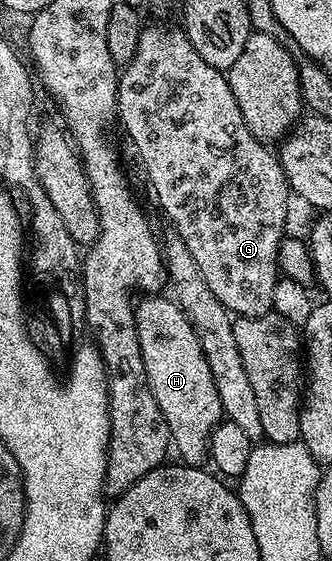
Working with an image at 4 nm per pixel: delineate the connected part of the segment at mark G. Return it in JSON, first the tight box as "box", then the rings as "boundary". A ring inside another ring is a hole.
{"box":[117,24,292,318],"boundary":[[[150,24],[143,28],[132,59],[118,79],[117,120],[126,128],[142,160],[159,207],[174,224],[173,232],[188,247],[209,290],[231,314],[239,318],[262,317],[274,308],[272,291],[280,276],[278,248],[287,232],[286,212],[292,190],[277,152],[248,131],[227,74],[204,63],[186,38],[185,28],[177,28]]]}

